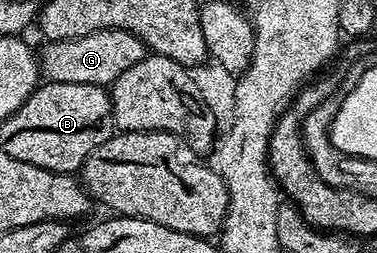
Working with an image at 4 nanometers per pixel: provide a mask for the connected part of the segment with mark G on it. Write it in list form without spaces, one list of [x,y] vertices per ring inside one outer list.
[[[106,27],[88,35],[65,41],[51,41],[47,48],[38,52],[39,69],[44,80],[52,83],[72,83],[73,85],[97,85],[110,88],[111,84],[125,73],[125,69],[133,69],[137,61],[141,61],[149,53],[142,41],[125,29]]]

